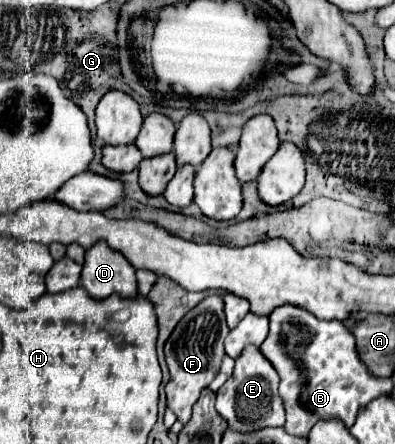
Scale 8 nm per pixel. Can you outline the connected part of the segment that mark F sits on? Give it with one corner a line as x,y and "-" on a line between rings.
210,295
204,301
200,301
182,321
178,323
176,331
170,335
170,339
164,345
166,365
170,371
170,381
164,387
166,391
166,405
176,413
176,417
182,423
190,421
192,405
200,397
202,389
206,389
212,379
216,377
220,369
220,361
224,357
224,339
228,335
228,325
222,313
222,297

